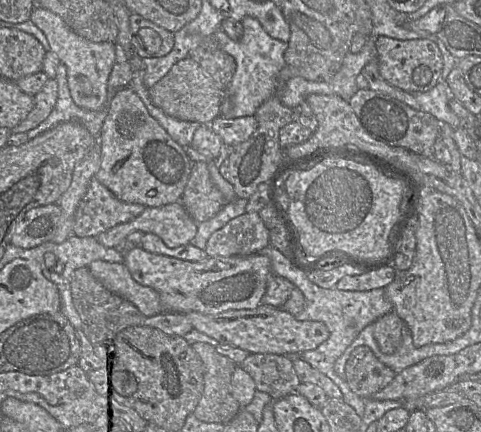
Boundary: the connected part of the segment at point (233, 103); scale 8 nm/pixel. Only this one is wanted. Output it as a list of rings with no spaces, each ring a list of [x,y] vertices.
[[[252,17],[242,20],[243,34],[239,40],[230,39],[223,30],[219,29],[214,38],[218,47],[236,62],[236,70],[229,87],[225,92],[230,102],[230,110],[222,117],[234,119],[245,116],[255,116],[259,106],[268,98],[277,94],[278,74],[285,66],[284,53],[288,41],[272,38],[262,27],[260,22]]]

